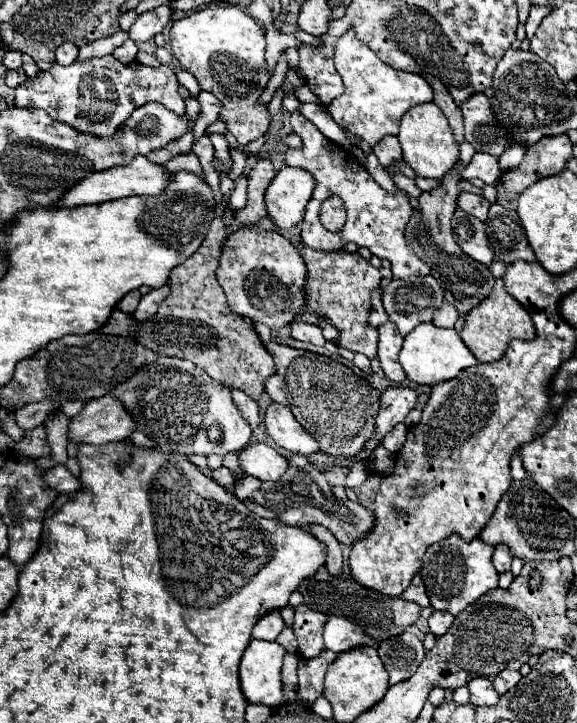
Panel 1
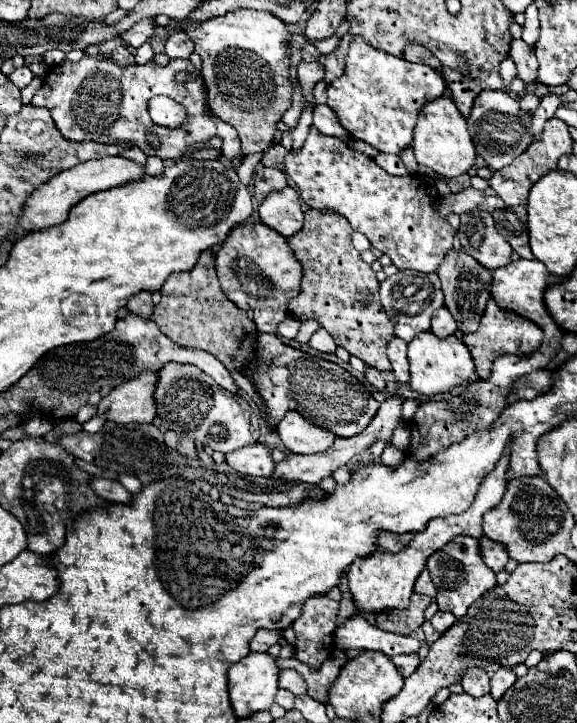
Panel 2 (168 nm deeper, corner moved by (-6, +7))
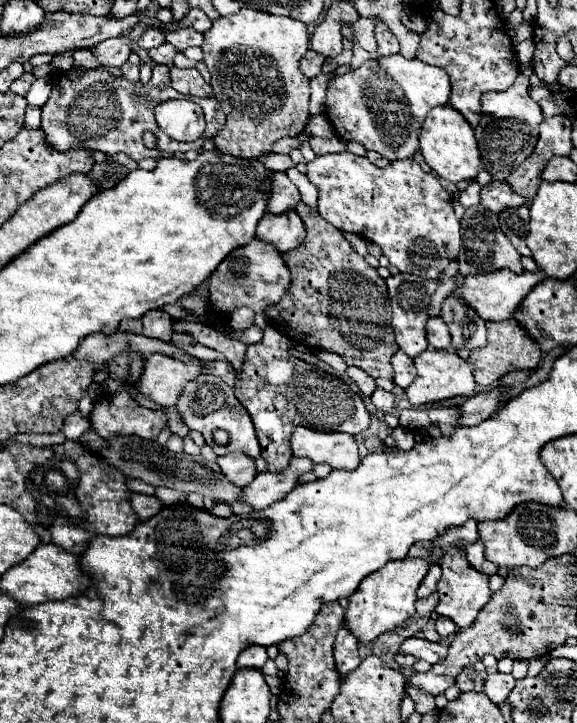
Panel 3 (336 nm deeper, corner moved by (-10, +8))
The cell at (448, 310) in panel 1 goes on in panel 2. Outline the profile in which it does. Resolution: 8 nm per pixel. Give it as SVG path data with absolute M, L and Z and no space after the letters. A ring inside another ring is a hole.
M440 307L440 309L434 313L430 331L436 333L438 337L446 337L446 335L456 333L456 329L458 329L458 323L456 323L456 319L452 317L452 313L450 313L446 307Z

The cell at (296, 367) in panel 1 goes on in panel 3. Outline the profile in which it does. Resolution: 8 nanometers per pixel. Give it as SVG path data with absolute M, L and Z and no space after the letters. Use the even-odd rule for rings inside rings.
M266 328L264 338L258 344L248 346L246 360L244 360L242 372L236 378L236 388L234 388L236 398L248 410L248 414L254 422L256 436L258 436L258 442L262 448L262 458L266 460L268 472L282 472L290 464L290 456L292 456L290 436L296 426L308 426L318 432L346 432L346 434L358 436L370 424L370 414L358 394L348 392L348 386L344 382L340 382L338 378L334 378L330 374L320 374L316 366L306 364L298 358L288 358L286 348L288 348L288 338L280 336L280 332L276 332L274 328Z

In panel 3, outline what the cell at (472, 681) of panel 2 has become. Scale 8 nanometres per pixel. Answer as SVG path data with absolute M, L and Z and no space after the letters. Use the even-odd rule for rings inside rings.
M474 664L474 666L466 666L458 676L456 676L456 686L462 692L482 692L484 680L486 680L488 672L482 664Z

